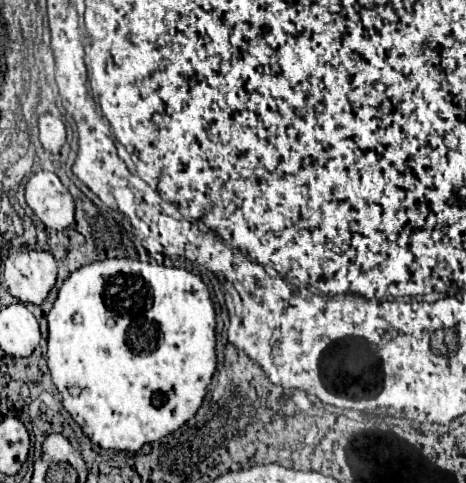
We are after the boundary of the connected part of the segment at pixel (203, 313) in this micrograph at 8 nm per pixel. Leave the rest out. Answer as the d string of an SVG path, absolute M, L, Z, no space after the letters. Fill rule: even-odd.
M106 258L102 262L86 264L64 280L46 320L48 320L48 352L46 352L48 370L52 374L52 382L56 384L58 392L62 394L62 404L68 410L68 414L72 416L72 420L84 430L84 434L94 444L98 444L100 448L106 448L106 450L136 452L144 444L156 442L156 440L164 438L166 434L172 434L174 430L178 430L200 408L200 404L208 392L212 374L216 372L216 336L214 336L216 314L214 314L214 306L210 300L210 292L200 276L186 272L184 268L166 268L160 264L150 264L149 260L142 262L142 260L132 260L132 258Z

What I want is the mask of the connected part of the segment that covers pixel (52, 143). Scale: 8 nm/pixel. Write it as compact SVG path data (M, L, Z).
M42 114L38 118L38 130L40 130L40 142L46 152L58 152L66 140L66 128L60 118L52 114Z

